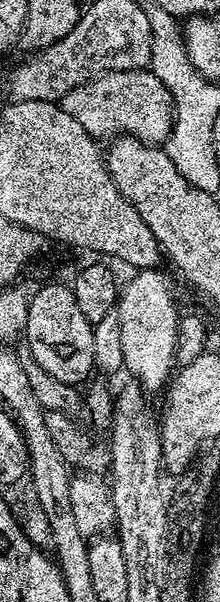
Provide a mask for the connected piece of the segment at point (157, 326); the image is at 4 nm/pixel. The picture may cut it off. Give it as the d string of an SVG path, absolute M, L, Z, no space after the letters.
M141 269L129 284L122 286L116 305L116 313L119 317L119 329L123 329L123 361L124 370L130 371L132 378L145 388L146 392L160 392L169 383L175 371L177 358L177 324L179 311L177 303L173 300L173 291L169 288L169 279L161 272L161 269Z

